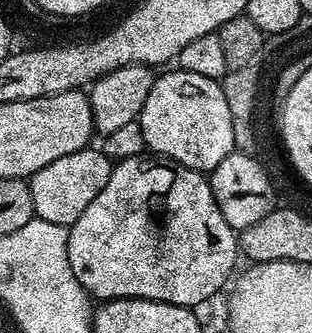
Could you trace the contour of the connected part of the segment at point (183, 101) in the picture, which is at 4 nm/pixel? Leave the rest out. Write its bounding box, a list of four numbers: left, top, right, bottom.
[137,68,235,172]

